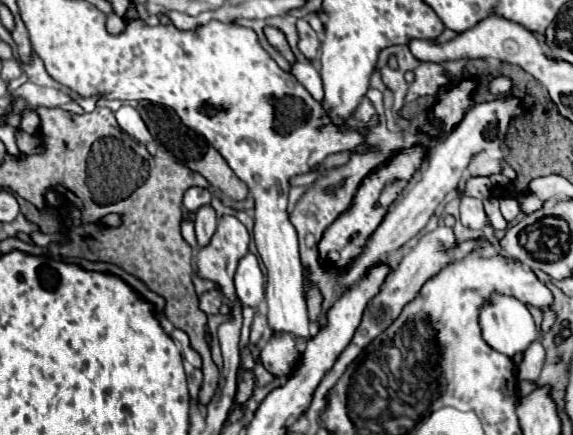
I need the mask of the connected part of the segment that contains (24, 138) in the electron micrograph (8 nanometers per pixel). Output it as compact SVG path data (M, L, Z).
M17 131L17 145L23 153L37 153L41 151L41 145L37 141L37 137L25 133L25 131Z

